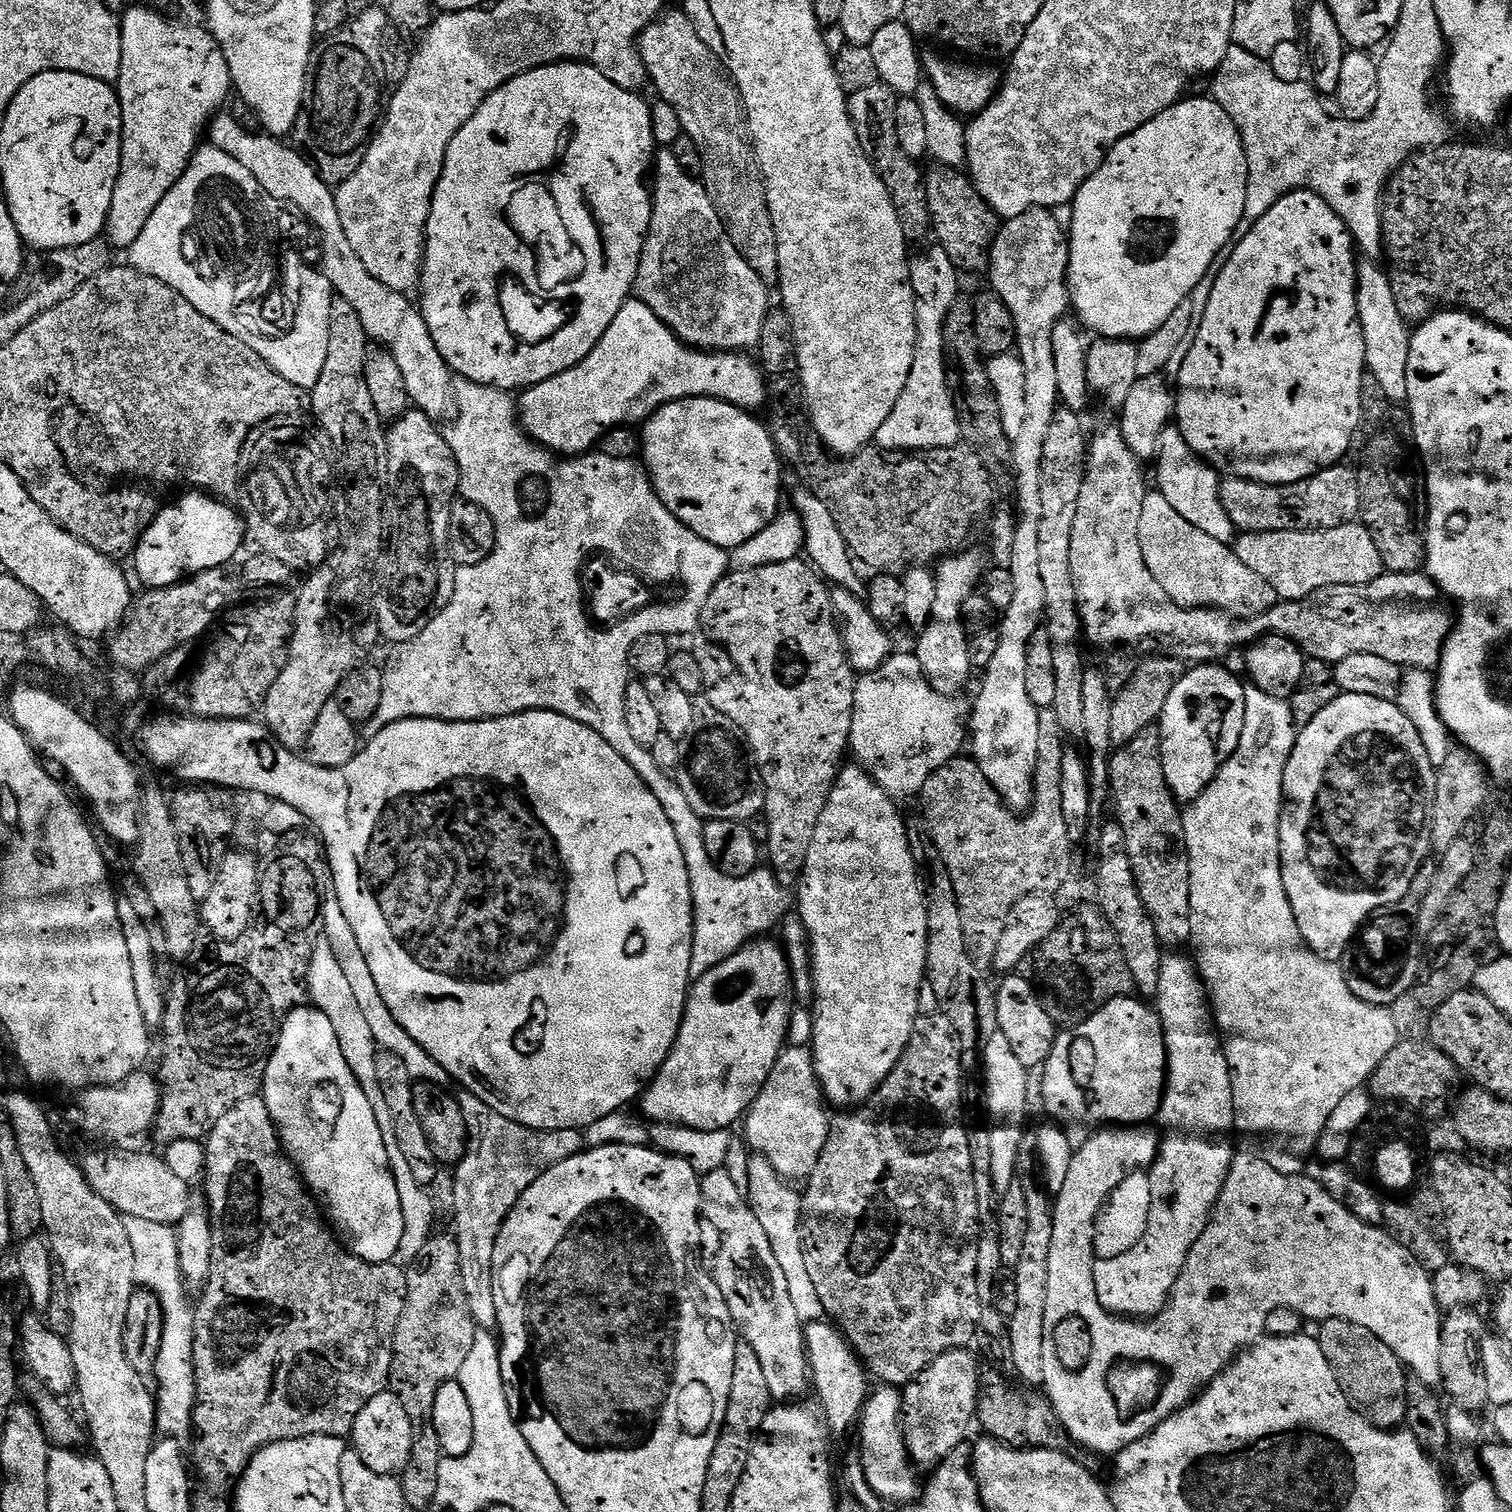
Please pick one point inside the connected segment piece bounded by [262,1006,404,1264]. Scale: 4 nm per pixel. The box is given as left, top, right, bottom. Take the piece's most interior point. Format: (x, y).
(325, 1122)

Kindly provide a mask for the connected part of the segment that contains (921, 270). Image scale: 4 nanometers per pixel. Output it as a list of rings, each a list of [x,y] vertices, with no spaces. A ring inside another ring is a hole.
[[[933,246],[925,250],[921,256],[913,255],[910,260],[910,282],[916,295],[916,353],[914,366],[910,366],[910,378],[906,378],[906,390],[902,390],[902,398],[894,402],[894,410],[886,422],[878,430],[875,443],[882,448],[889,448],[895,452],[929,452],[935,448],[952,448],[961,443],[960,419],[956,409],[954,388],[948,385],[948,372],[950,376],[950,360],[944,350],[944,327],[946,316],[954,306],[954,302],[961,299],[960,292],[961,273],[956,264],[946,254],[946,250]]]

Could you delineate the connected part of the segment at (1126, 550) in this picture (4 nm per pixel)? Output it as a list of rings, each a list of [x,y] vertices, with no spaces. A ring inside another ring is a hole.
[[[1119,427],[1104,428],[1097,436],[1091,437],[1088,446],[1088,469],[1084,475],[1082,482],[1082,494],[1078,494],[1078,515],[1074,517],[1074,534],[1070,538],[1070,570],[1074,573],[1074,586],[1078,590],[1078,606],[1080,607],[1080,622],[1082,625],[1082,636],[1085,641],[1088,640],[1094,647],[1104,647],[1104,650],[1112,650],[1117,646],[1123,646],[1129,650],[1137,650],[1141,648],[1144,654],[1159,654],[1161,656],[1173,656],[1175,660],[1185,662],[1216,662],[1227,654],[1231,648],[1243,649],[1245,646],[1251,646],[1256,643],[1262,636],[1285,636],[1290,638],[1303,650],[1305,657],[1313,660],[1324,660],[1326,663],[1335,666],[1342,658],[1350,658],[1350,654],[1378,654],[1378,658],[1386,658],[1386,662],[1394,662],[1400,665],[1401,669],[1405,668],[1427,668],[1436,670],[1440,667],[1440,659],[1444,653],[1444,644],[1448,640],[1448,633],[1454,627],[1453,613],[1448,613],[1449,605],[1446,603],[1445,597],[1441,590],[1432,579],[1423,571],[1418,572],[1388,572],[1385,575],[1374,578],[1374,582],[1366,582],[1358,586],[1330,586],[1329,588],[1319,588],[1314,594],[1310,594],[1301,600],[1280,600],[1270,610],[1259,614],[1240,615],[1233,614],[1231,611],[1222,608],[1183,608],[1178,606],[1178,602],[1174,602],[1170,598],[1170,594],[1166,594],[1166,590],[1162,590],[1162,586],[1158,586],[1158,578],[1154,578],[1154,574],[1150,574],[1150,566],[1146,566],[1146,558],[1142,558],[1142,546],[1138,546],[1138,521],[1142,515],[1142,502],[1148,496],[1150,484],[1144,481],[1144,468],[1139,456],[1134,454],[1134,450],[1130,450],[1130,446],[1126,442],[1123,433]]]

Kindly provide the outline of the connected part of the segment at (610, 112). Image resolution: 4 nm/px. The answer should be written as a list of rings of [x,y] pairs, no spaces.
[[[564,60],[561,64],[543,64],[541,68],[518,74],[510,82],[506,82],[501,88],[494,90],[484,99],[482,106],[478,106],[474,118],[470,118],[470,122],[466,122],[466,126],[462,126],[462,130],[458,130],[458,134],[454,134],[454,142],[450,142],[450,146],[446,150],[444,169],[438,178],[438,186],[434,190],[434,198],[432,199],[432,209],[428,215],[424,266],[420,273],[418,285],[418,293],[420,292],[418,307],[424,316],[426,326],[430,330],[430,338],[434,338],[434,342],[438,346],[438,354],[442,354],[442,358],[457,377],[475,384],[485,384],[491,388],[503,388],[509,394],[515,393],[517,390],[532,388],[538,382],[546,382],[546,378],[554,378],[566,370],[577,368],[590,354],[590,350],[594,350],[594,346],[598,346],[602,334],[606,334],[606,330],[610,330],[610,322],[614,322],[614,318],[618,318],[618,310],[622,310],[622,306],[633,295],[636,287],[638,262],[642,258],[642,246],[648,237],[648,227],[652,217],[652,194],[649,185],[644,185],[644,175],[647,172],[649,175],[657,143],[652,125],[652,104],[649,101],[644,101],[642,97],[643,95],[640,92],[627,92],[622,86],[610,82],[610,78],[606,78],[606,74],[602,74],[592,64],[581,64],[578,60]]]

